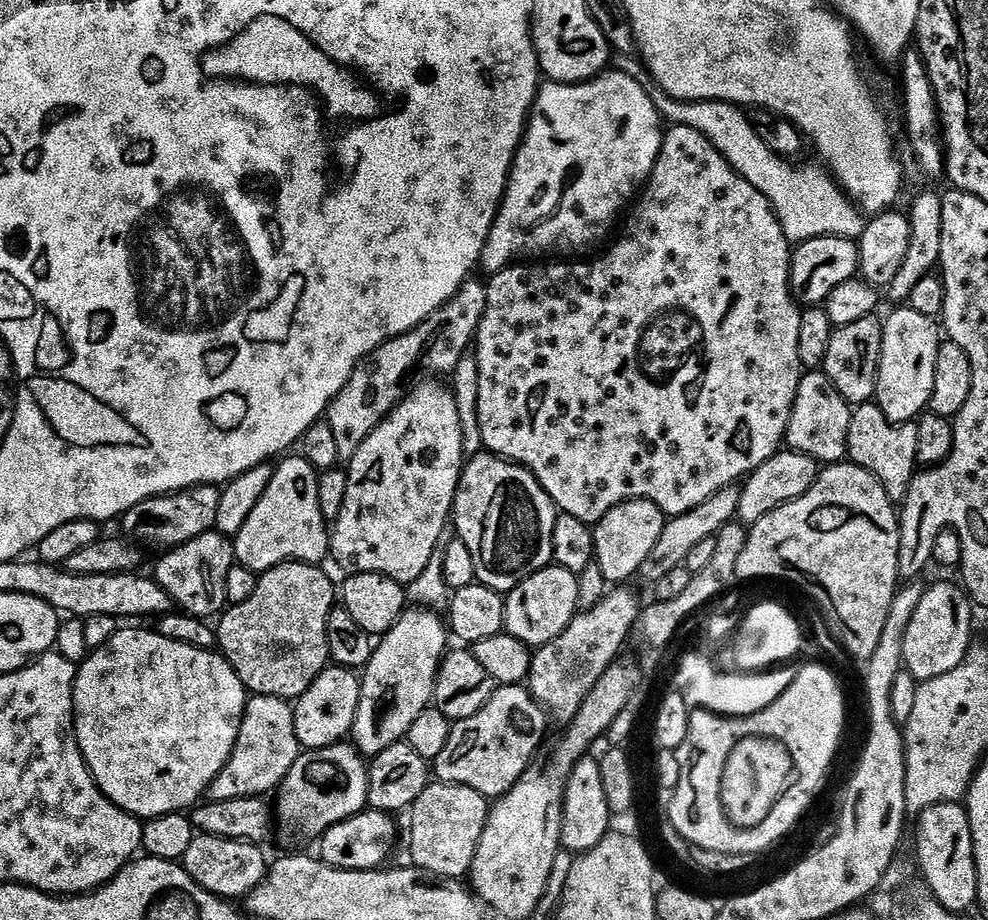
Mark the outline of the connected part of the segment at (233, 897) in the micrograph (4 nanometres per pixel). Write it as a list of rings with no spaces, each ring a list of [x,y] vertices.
[[[198,834],[182,861],[186,874],[198,882],[210,894],[229,902],[239,901],[253,892],[264,880],[270,867],[269,857],[264,857],[265,849],[251,840],[231,840],[226,837],[214,837]]]

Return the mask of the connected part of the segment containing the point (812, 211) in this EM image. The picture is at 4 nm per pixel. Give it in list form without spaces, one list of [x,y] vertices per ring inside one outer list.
[[[661,95],[658,107],[661,117],[669,125],[685,124],[702,133],[720,151],[722,158],[726,158],[729,166],[766,197],[789,241],[803,242],[819,236],[845,236],[847,240],[859,241],[866,216],[849,200],[848,193],[823,167],[795,168],[792,165],[795,163],[770,150],[770,146],[758,138],[755,123],[749,117],[747,120],[737,105],[727,104],[725,100],[689,102]]]

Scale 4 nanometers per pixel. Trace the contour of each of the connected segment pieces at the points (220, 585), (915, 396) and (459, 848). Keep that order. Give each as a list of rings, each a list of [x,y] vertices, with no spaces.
[[[218,531],[207,532],[190,542],[169,548],[156,564],[154,579],[170,594],[173,605],[180,604],[185,613],[197,618],[216,618],[228,604],[226,574],[234,566],[234,544]]]
[[[900,306],[897,312],[883,317],[882,358],[876,379],[875,403],[880,405],[882,414],[892,424],[913,423],[931,405],[934,394],[934,366],[938,366],[938,350],[942,343],[942,328],[933,317],[918,314],[910,306]]]
[[[429,782],[426,790],[422,790],[422,794],[418,794],[418,798],[410,805],[412,837],[408,840],[408,852],[412,855],[411,863],[423,872],[441,876],[444,880],[467,877],[474,862],[474,854],[478,850],[478,842],[482,838],[482,830],[488,821],[489,811],[489,797],[478,794],[478,790],[470,790],[470,786]]]

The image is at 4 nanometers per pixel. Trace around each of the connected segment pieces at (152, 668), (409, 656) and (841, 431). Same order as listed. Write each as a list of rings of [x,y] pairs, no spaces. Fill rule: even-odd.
[[[121,627],[106,642],[106,646],[95,649],[83,664],[79,665],[74,686],[74,706],[76,707],[76,741],[84,755],[84,761],[92,772],[96,784],[122,810],[141,821],[153,820],[155,816],[165,816],[171,812],[184,812],[191,809],[207,793],[214,778],[224,769],[230,754],[234,750],[234,742],[238,738],[240,723],[244,720],[246,689],[227,660],[219,651],[207,648],[195,648],[183,644],[180,640],[172,640],[163,631],[147,632],[144,628]]]
[[[409,607],[397,624],[379,637],[378,643],[373,647],[370,662],[362,669],[358,714],[350,733],[351,743],[361,756],[375,758],[382,754],[382,750],[390,750],[390,746],[401,743],[407,737],[410,726],[414,726],[418,714],[422,714],[433,703],[440,664],[450,648],[449,629],[445,621],[436,616],[439,615],[426,607]]]
[[[823,370],[805,371],[801,375],[798,394],[794,398],[790,414],[787,447],[791,451],[814,458],[820,466],[841,463],[848,454],[848,435],[853,411],[853,405],[844,400],[842,394],[838,394]]]

